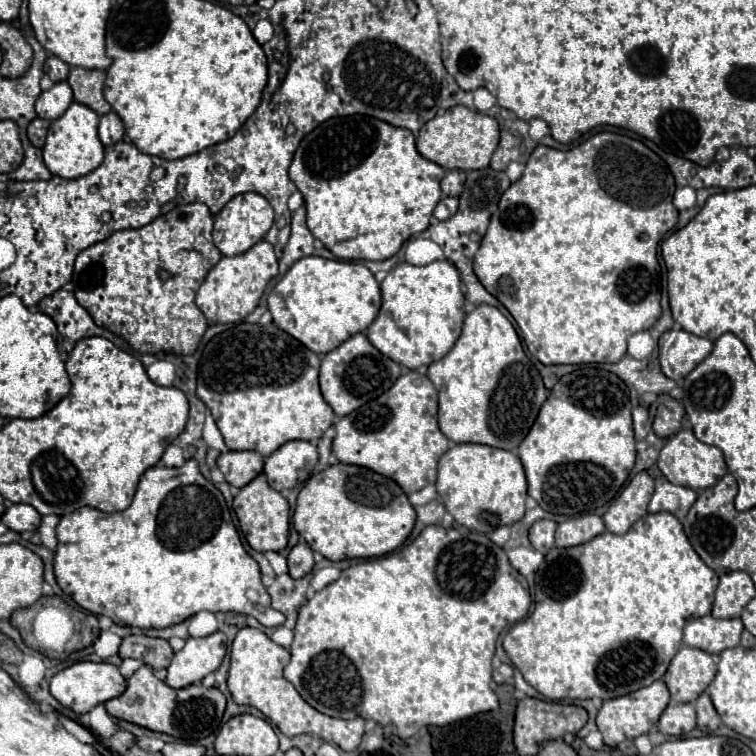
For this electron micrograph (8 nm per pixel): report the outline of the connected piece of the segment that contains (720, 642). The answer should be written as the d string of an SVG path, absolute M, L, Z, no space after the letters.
M712 615L692 619L684 627L684 643L688 647L702 649L706 653L722 653L724 649L736 647L744 625L740 619L714 619Z

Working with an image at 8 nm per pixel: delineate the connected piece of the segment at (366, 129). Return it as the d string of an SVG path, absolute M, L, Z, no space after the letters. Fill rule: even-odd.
M366 115L324 121L308 133L308 137L304 137L290 165L290 179L304 195L312 235L320 239L338 259L384 261L396 255L406 239L430 225L432 211L442 195L442 177L444 169L432 161L426 161L416 151L414 135L408 129L400 129Z

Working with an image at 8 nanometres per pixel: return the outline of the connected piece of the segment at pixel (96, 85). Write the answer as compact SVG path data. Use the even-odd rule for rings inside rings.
M72 67L70 75L68 75L68 83L74 91L74 101L78 101L82 105L88 105L98 115L104 115L104 113L112 111L110 103L102 95L104 79L106 79L106 71Z

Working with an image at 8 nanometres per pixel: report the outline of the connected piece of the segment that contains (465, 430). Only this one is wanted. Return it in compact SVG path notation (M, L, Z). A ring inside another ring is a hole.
M478 305L466 315L462 335L446 357L428 367L428 377L438 389L440 431L454 443L484 443L514 451L528 435L542 403L548 397L548 389L544 387L538 369L526 357L514 325L492 305Z

